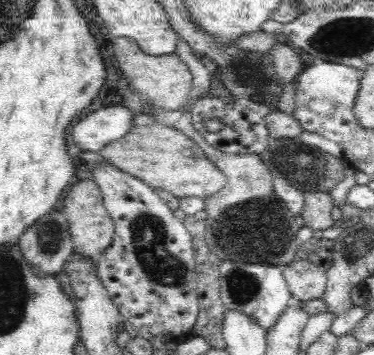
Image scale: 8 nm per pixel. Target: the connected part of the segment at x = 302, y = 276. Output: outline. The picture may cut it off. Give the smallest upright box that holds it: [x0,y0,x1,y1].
[281,261,326,303]

